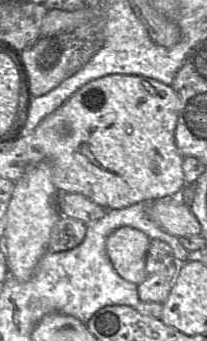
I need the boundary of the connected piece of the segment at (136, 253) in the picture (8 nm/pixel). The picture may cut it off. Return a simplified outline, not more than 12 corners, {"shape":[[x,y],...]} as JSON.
{"shape":[[127,226],[108,236],[106,252],[121,278],[146,279],[150,241]]}

